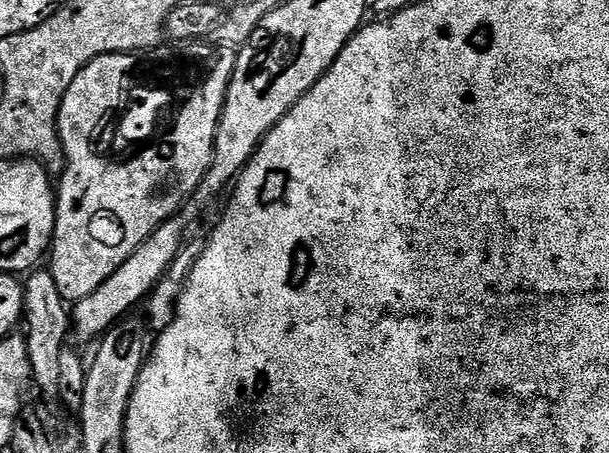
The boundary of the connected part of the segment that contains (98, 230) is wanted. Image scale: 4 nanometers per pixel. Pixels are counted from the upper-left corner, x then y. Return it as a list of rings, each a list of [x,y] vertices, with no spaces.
[[[233,47],[217,49],[203,57],[209,81],[201,81],[201,93],[197,93],[197,97],[189,101],[189,109],[181,113],[177,133],[169,137],[169,145],[165,145],[161,153],[149,153],[149,165],[145,165],[145,157],[141,157],[141,165],[121,165],[121,169],[117,169],[114,165],[106,167],[97,158],[93,142],[95,131],[102,129],[109,121],[111,110],[123,103],[131,81],[129,76],[137,68],[157,69],[168,63],[169,53],[161,48],[99,55],[75,75],[71,87],[67,87],[67,95],[63,95],[57,130],[65,152],[65,169],[59,175],[55,189],[57,222],[51,242],[51,272],[55,287],[59,287],[59,295],[63,295],[66,302],[76,303],[91,295],[95,287],[127,263],[129,256],[155,231],[155,227],[167,218],[177,216],[211,165],[215,131],[237,62],[238,50]]]

